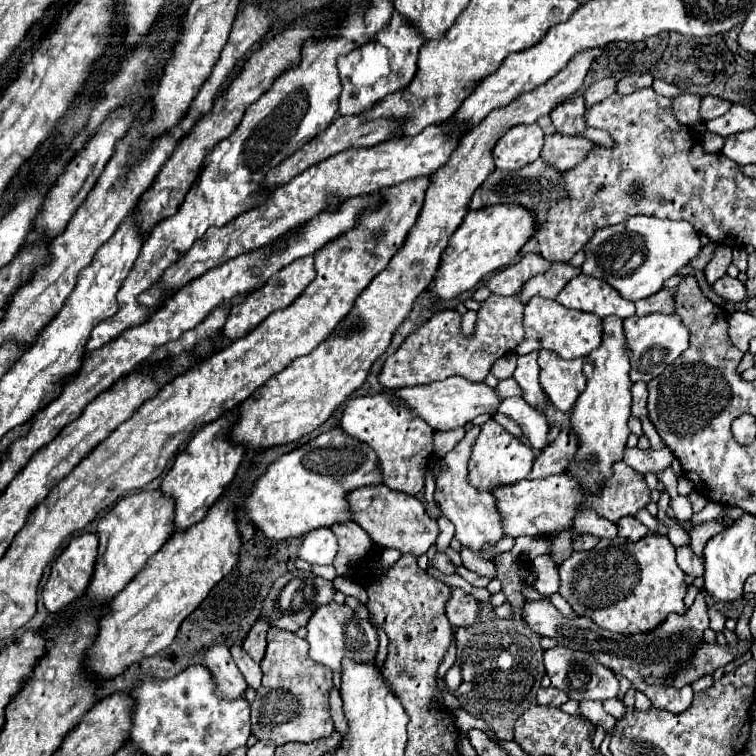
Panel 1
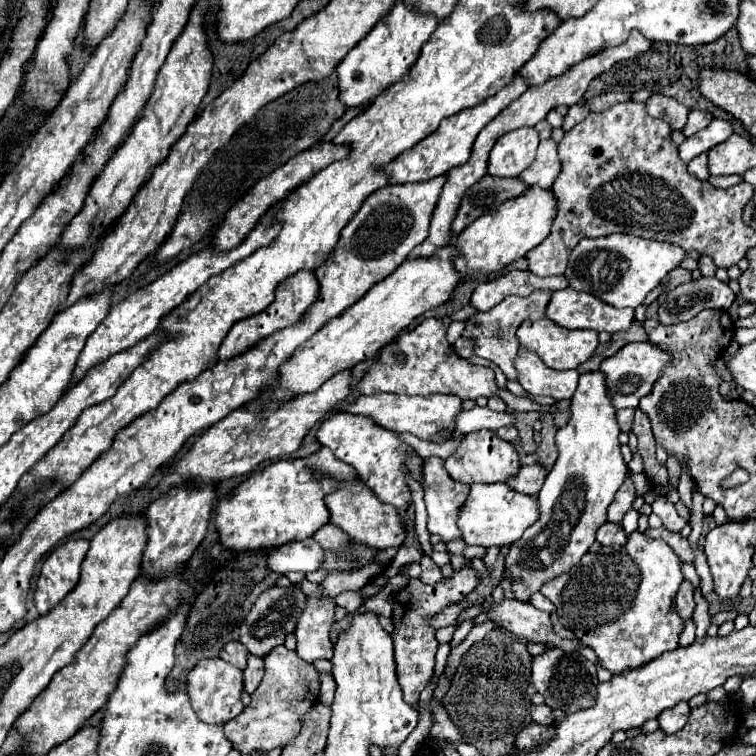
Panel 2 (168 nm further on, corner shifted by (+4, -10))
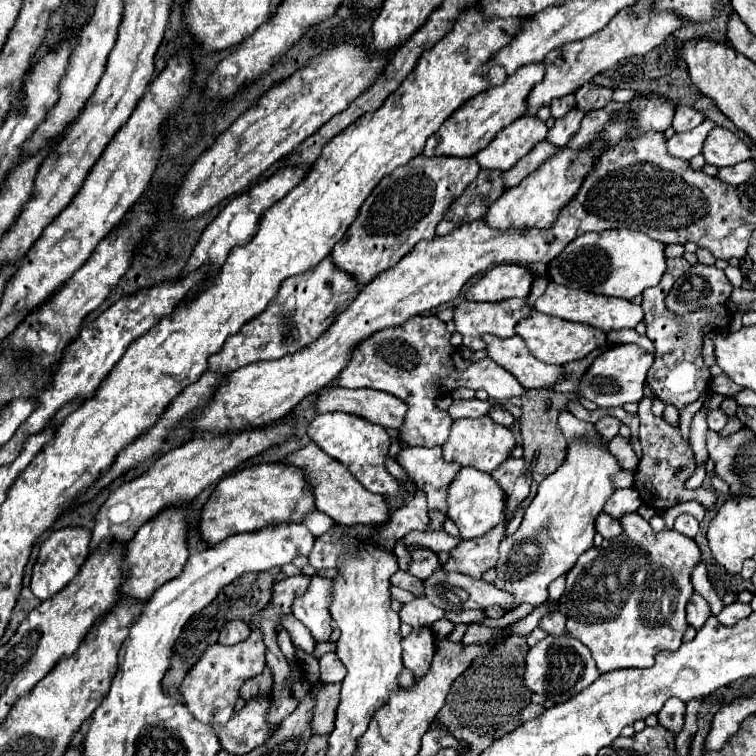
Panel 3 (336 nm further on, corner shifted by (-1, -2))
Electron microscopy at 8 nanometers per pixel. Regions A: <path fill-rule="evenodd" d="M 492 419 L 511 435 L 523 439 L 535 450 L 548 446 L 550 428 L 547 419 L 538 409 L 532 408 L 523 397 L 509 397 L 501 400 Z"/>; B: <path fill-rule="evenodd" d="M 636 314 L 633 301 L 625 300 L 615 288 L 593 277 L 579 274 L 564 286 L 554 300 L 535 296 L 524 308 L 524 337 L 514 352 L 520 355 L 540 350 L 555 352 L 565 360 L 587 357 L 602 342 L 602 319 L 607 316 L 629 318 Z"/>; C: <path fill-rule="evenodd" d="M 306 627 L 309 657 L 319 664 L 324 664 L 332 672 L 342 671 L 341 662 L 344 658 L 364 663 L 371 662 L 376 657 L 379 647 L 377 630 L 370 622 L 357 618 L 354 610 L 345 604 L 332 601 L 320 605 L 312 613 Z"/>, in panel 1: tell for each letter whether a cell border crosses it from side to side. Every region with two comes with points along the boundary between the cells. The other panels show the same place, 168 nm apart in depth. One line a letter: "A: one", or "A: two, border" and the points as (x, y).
A: two, border (496, 413), (508, 415), (518, 425), (524, 436)
B: two, border (554, 300), (564, 307), (595, 313), (602, 318)
C: one

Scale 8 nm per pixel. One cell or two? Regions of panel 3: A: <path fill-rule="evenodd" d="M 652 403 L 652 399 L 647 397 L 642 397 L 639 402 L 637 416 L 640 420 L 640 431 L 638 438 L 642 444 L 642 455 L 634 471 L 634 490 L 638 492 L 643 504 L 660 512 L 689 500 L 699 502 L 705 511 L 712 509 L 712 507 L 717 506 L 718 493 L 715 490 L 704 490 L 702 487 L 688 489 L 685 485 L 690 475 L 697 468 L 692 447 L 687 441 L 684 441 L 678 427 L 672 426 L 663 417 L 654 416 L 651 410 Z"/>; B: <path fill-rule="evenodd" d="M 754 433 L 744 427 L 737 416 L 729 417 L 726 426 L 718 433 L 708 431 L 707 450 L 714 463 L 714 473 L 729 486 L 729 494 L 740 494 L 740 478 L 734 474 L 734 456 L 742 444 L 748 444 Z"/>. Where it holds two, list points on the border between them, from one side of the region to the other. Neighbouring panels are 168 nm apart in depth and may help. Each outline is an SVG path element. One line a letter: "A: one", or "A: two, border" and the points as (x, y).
A: one
B: two, border (743, 427), (735, 433), (723, 437), (717, 433)

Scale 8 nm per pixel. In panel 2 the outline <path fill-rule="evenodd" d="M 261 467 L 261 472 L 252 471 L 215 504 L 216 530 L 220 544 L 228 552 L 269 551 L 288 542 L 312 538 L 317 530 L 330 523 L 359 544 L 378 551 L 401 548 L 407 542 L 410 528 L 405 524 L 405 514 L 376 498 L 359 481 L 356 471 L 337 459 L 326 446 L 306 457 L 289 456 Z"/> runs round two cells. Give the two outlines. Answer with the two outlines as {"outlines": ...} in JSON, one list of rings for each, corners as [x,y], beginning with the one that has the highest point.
{"outlines":[[[[326,446],[306,457],[289,456],[273,461],[269,466],[261,467],[263,469],[261,472],[252,471],[241,484],[215,504],[213,517],[216,530],[219,533],[220,544],[228,549],[228,552],[269,551],[288,542],[312,538],[317,530],[330,524],[330,511],[325,504],[325,497],[340,490],[342,483],[358,479],[356,471],[347,463],[337,459]]],[[[359,479],[342,483],[340,490],[325,497],[325,504],[330,511],[330,523],[354,538],[359,544],[371,547],[374,550],[386,550],[387,548],[401,548],[410,534],[409,526],[406,526],[406,516],[395,506],[386,504],[376,498],[375,493],[364,485]]]]}

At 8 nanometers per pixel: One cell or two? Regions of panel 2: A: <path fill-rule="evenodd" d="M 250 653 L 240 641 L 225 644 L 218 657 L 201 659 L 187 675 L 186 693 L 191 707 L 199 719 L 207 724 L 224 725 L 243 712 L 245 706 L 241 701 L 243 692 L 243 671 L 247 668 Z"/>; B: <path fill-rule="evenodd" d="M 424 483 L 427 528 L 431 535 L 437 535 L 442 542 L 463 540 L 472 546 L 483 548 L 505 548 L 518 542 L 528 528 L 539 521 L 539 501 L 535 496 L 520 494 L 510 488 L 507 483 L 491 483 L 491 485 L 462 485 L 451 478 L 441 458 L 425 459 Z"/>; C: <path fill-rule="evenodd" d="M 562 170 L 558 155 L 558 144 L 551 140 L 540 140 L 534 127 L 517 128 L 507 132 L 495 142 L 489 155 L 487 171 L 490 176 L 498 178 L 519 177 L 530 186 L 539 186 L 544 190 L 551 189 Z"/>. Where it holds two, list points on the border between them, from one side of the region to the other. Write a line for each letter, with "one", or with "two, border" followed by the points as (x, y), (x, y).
A: two, border (218, 657), (220, 656), (236, 665), (242, 671)
B: two, border (470, 487), (468, 496), (460, 508), (457, 518), (458, 529), (462, 539)
C: two, border (540, 140), (533, 161), (519, 176)

